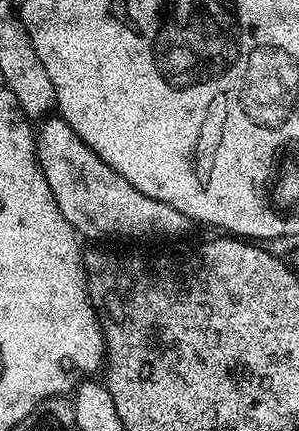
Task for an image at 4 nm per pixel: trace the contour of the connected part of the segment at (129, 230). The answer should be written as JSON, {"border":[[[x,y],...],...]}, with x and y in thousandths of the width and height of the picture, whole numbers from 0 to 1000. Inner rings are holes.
{"border":[[[157,271],[127,288],[117,327],[117,369],[144,404],[144,418],[164,429],[177,448],[177,466],[191,466],[191,485],[231,513],[231,522],[281,557],[358,555],[368,545],[401,545],[411,555],[478,555],[488,545],[612,545],[635,527],[645,527],[642,510],[609,499],[579,476],[542,471],[522,462],[485,457],[405,401],[391,401],[204,271]]]}

